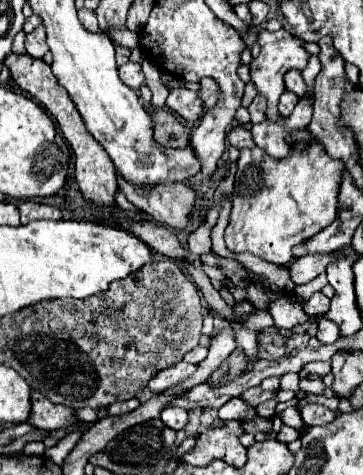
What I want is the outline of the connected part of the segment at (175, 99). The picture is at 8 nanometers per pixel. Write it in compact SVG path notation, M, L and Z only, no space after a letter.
M185 86L173 88L171 94L169 94L169 98L167 98L167 104L183 120L187 120L187 124L193 124L203 114L203 104L199 100L199 94L193 92L193 90L187 90Z

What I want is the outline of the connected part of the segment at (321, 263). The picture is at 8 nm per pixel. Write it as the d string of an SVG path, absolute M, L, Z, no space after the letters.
M331 252L329 256L301 256L295 264L291 264L291 278L295 284L305 284L311 282L315 276L319 276L321 272L325 272L325 268L331 264L331 260L335 260L335 252Z

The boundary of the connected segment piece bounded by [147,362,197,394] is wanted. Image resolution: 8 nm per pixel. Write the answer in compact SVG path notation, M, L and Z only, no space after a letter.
M187 362L173 364L173 366L161 370L157 376L153 376L147 388L149 388L151 392L155 392L155 394L161 394L161 392L165 392L165 390L169 390L169 388L181 384L181 380L187 380L195 370L197 370L197 366L187 364Z

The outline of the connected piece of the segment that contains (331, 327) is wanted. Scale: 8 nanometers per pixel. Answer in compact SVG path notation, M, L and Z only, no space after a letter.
M321 318L321 320L319 320L319 332L317 332L317 338L319 338L323 344L335 344L335 342L341 338L337 324L333 324L333 322Z

